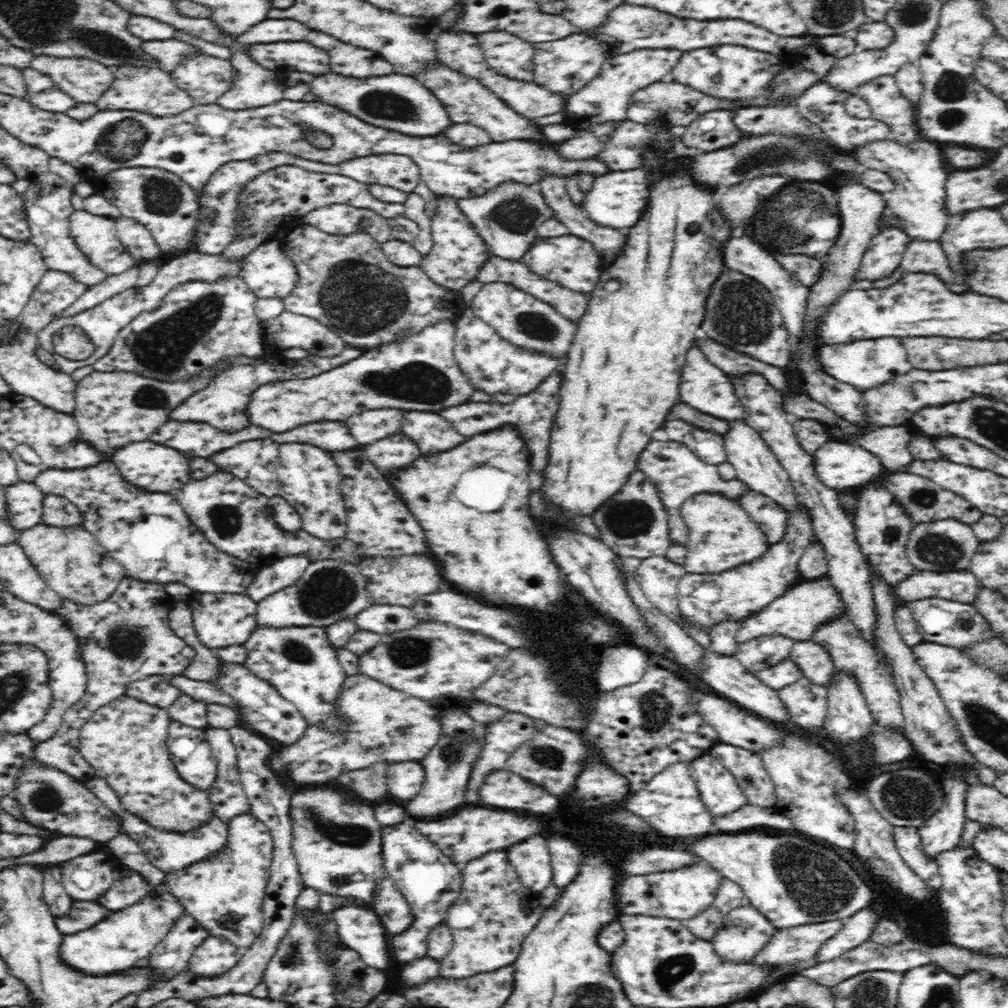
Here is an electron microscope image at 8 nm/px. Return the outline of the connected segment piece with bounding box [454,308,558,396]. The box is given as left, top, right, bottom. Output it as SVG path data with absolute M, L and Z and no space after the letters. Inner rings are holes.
M467 308L455 322L454 359L458 363L460 371L470 380L470 384L476 390L484 390L486 394L494 396L498 392L502 394L528 394L532 392L544 378L548 378L552 372L558 370L558 360L546 358L541 351L530 352L524 348L518 348L515 344L504 340L489 324L479 319L470 308Z

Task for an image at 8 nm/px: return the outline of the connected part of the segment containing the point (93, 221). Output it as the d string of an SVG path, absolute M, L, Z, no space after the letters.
M75 210L69 216L69 232L90 263L107 275L120 274L138 263L117 237L115 219Z

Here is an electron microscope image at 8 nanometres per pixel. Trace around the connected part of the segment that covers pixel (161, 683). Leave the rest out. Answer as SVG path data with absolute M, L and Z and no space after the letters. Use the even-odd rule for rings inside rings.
M152 675L126 686L124 694L144 701L158 708L167 709L183 692L168 681L166 675Z

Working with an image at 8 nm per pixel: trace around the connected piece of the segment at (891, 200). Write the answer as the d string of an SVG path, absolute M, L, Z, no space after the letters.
M889 137L862 145L855 149L855 159L868 169L882 171L894 179L894 190L884 193L884 201L885 212L890 212L895 217L895 226L911 239L939 241L950 218L944 207L949 174L942 168L942 156L936 144L930 144L925 139L904 144Z

